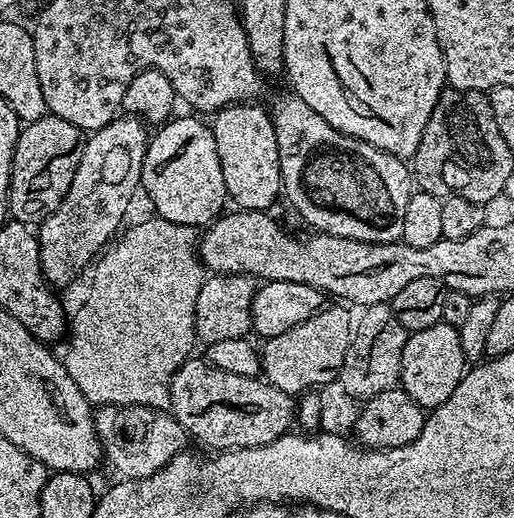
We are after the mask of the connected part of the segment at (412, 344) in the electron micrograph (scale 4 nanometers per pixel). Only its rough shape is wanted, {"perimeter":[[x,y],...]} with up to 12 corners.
{"perimeter":[[457,327],[407,335],[400,387],[424,410],[452,398],[468,361]]}

